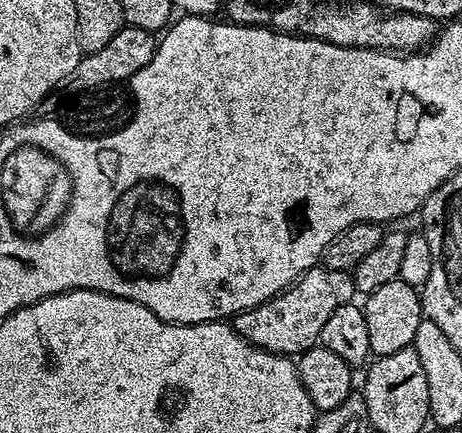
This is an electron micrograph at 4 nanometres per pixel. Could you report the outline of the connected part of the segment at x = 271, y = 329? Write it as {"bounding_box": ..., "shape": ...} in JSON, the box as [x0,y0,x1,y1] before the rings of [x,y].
{"bounding_box":[231,267,354,355],"shape":[[[314,267],[306,271],[303,276],[297,278],[278,297],[272,297],[270,301],[259,303],[254,309],[248,309],[237,314],[236,317],[232,318],[231,324],[241,338],[245,341],[250,341],[255,347],[265,349],[269,353],[300,355],[305,350],[314,348],[320,342],[323,323],[327,323],[327,318],[338,307],[350,304],[354,297],[352,272],[344,273],[343,271],[331,271],[324,267]]]}

